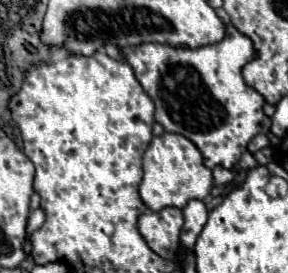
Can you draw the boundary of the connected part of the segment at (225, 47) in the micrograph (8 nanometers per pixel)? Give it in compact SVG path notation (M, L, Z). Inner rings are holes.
M234 26L227 27L222 41L199 49L176 49L158 43L124 47L128 65L134 69L142 89L156 105L156 121L164 131L188 137L202 153L204 165L232 169L246 151L250 139L270 129L264 115L264 97L242 79L242 67L256 59L254 43Z

